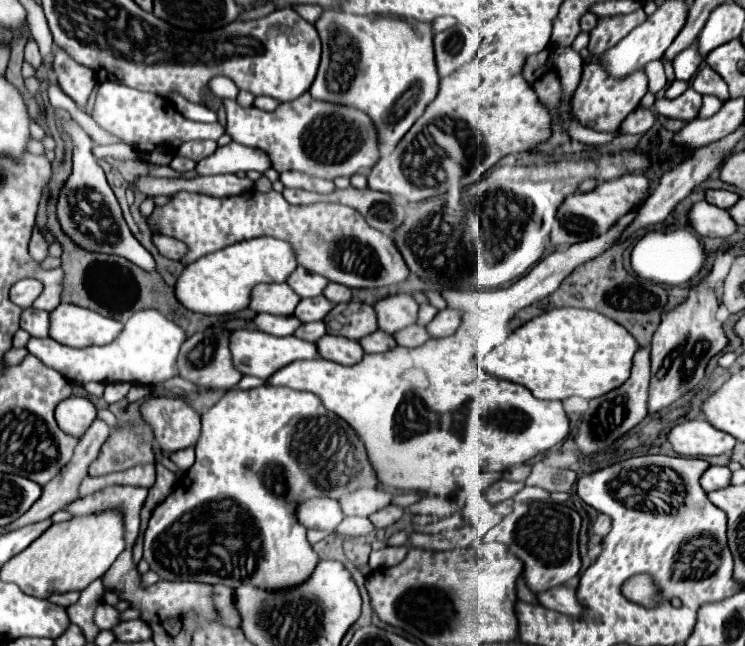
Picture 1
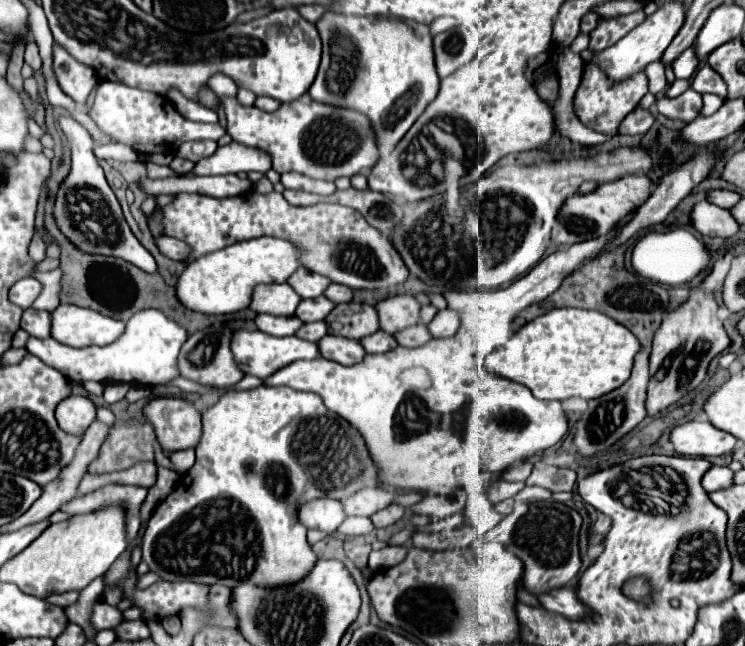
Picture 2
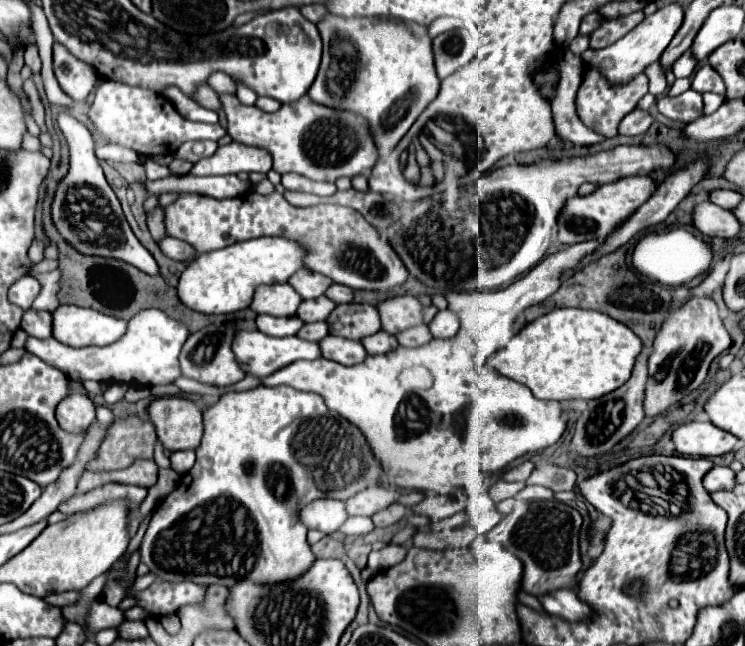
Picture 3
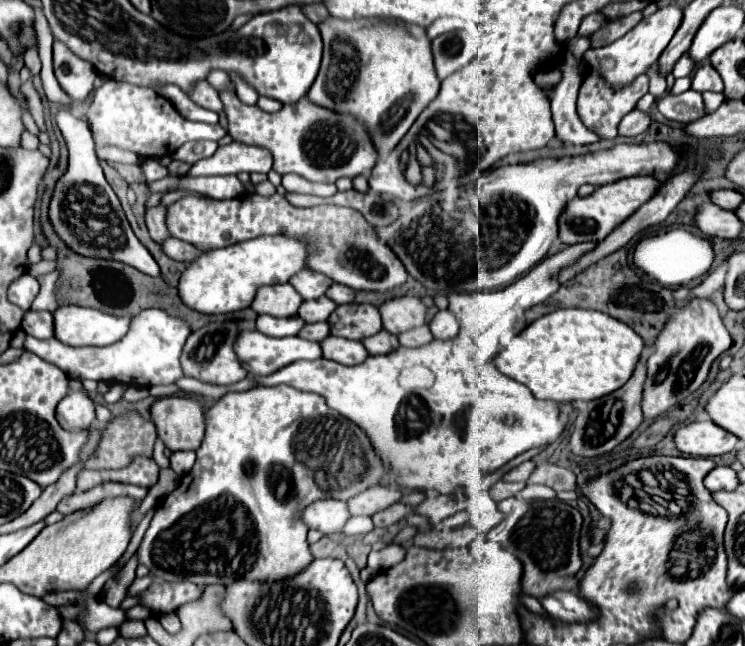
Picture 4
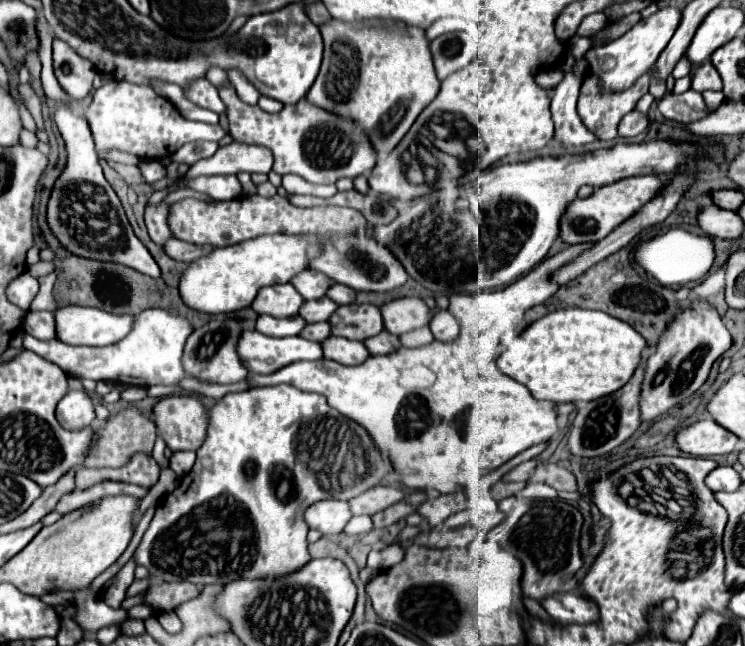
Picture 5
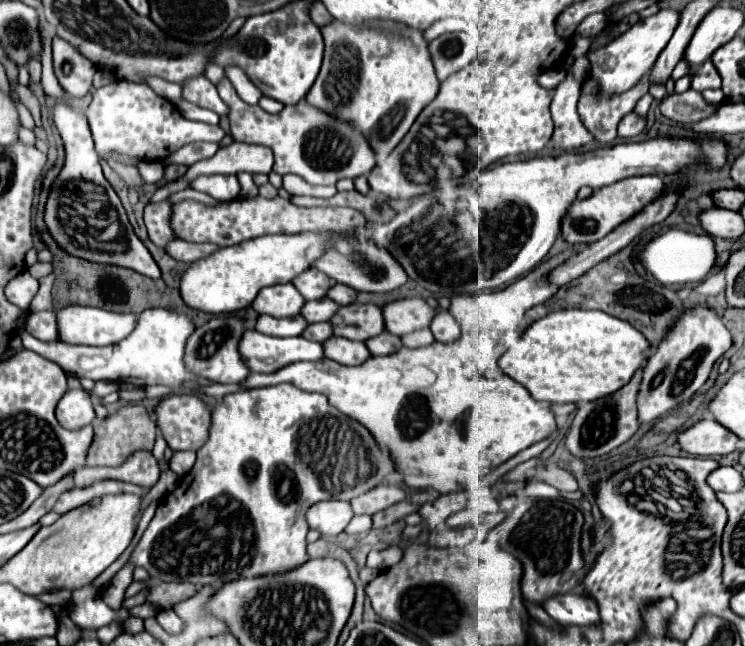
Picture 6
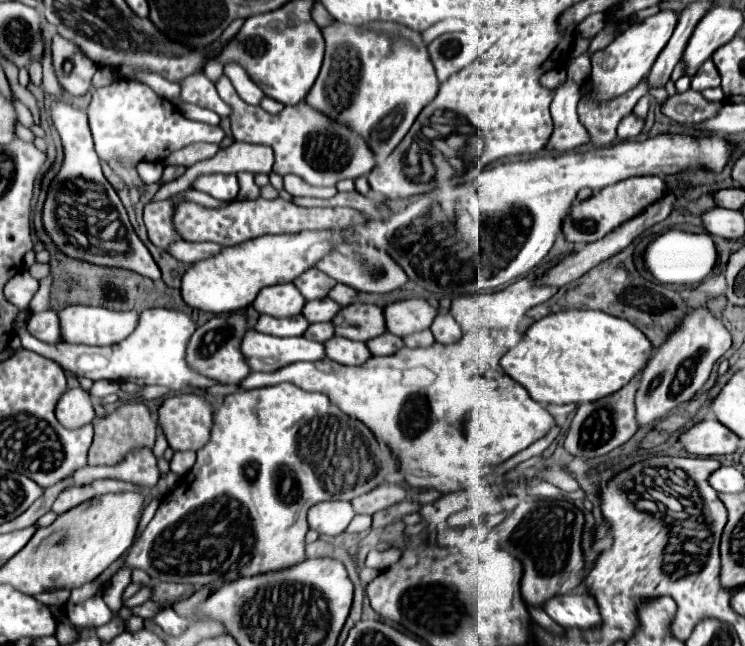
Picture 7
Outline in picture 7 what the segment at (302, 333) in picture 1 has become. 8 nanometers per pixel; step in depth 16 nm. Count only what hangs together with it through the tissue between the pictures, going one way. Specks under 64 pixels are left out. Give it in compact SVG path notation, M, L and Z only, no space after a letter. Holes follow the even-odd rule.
M322 322L322 324L310 324L304 332L304 338L308 340L316 340L316 342L326 342L334 336L334 328L330 322Z

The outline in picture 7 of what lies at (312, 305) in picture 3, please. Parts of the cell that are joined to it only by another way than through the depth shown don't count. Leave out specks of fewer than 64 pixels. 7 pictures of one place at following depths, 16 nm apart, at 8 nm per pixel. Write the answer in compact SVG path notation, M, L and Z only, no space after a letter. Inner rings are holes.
M322 298L322 300L306 302L302 308L302 316L308 322L330 322L332 314L336 314L338 310L340 310L340 304L336 304L330 298Z

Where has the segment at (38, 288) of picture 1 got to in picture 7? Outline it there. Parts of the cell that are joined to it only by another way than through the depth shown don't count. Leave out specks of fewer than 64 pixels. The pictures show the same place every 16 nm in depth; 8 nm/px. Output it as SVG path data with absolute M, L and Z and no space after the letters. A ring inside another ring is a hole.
M26 270L16 274L4 288L4 296L8 302L12 302L14 306L18 306L20 310L28 310L28 304L32 300L32 296L38 290L38 280L34 280Z

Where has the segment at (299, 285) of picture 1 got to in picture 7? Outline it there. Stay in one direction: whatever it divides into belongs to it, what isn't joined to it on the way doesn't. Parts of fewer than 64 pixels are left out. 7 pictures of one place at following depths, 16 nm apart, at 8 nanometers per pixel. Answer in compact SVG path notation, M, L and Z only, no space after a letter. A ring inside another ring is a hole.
M310 268L310 270L302 272L302 276L298 276L294 280L294 284L306 300L318 300L318 298L328 296L328 292L336 284L336 280L332 280L330 276L326 276L318 268Z

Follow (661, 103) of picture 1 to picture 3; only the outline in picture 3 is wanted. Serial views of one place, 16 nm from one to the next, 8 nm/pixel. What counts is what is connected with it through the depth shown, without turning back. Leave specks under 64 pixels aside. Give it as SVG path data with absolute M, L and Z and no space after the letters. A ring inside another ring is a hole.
M692 88L676 98L670 98L664 94L656 100L656 108L666 118L688 124L688 122L696 120L698 116L702 116L702 94L694 92Z

